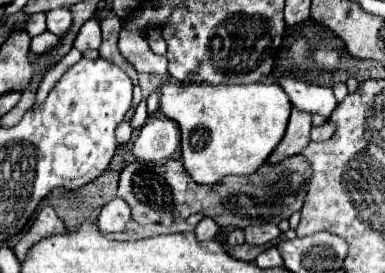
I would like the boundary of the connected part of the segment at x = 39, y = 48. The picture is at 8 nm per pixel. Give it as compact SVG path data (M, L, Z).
M43 32L43 34L35 36L35 38L31 38L31 50L33 50L33 52L39 52L39 54L49 52L49 50L55 48L57 44L59 44L59 36L55 36L55 34L51 34L51 32Z

